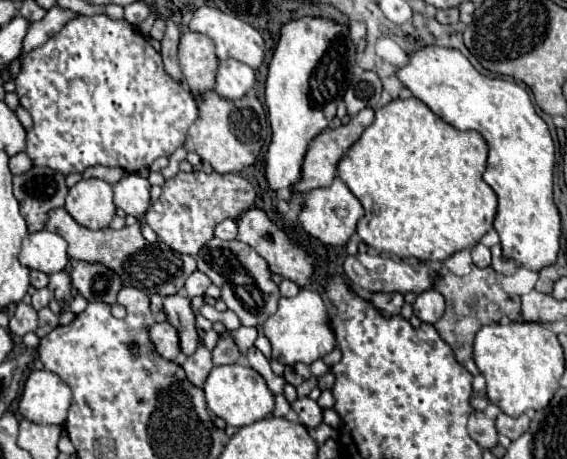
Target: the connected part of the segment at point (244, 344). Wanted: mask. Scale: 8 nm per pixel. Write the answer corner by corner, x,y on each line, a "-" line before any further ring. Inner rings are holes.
239,327
235,331
223,331
219,337
233,337
233,341
237,343
241,357
247,355
247,351
255,345
257,339
257,329
255,327

